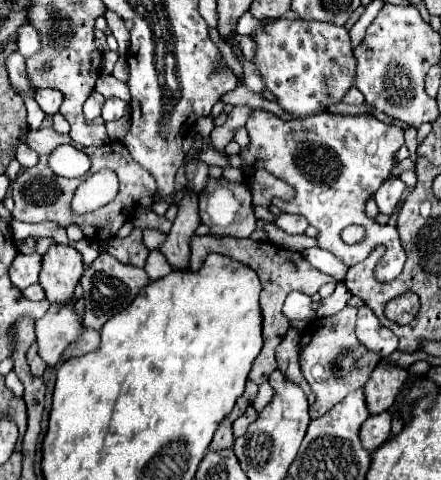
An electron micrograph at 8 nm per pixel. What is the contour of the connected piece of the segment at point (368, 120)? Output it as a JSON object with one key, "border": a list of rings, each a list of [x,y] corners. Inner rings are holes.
{"border":[[[255,109],[245,125],[251,145],[241,151],[245,177],[253,173],[253,165],[265,167],[271,175],[279,177],[295,189],[291,201],[279,197],[273,205],[283,213],[303,215],[317,233],[317,247],[333,253],[347,267],[363,261],[377,245],[386,247],[383,259],[377,265],[377,279],[389,283],[401,273],[407,259],[401,245],[397,229],[388,224],[378,224],[365,215],[365,201],[373,191],[391,175],[395,165],[395,153],[403,147],[403,129],[397,125],[387,125],[371,115],[331,115],[319,113],[301,121],[283,121],[273,113]],[[358,225],[365,227],[367,235],[357,245],[345,245],[339,237],[343,227]],[[323,241],[337,241],[335,245],[325,245]]]}

